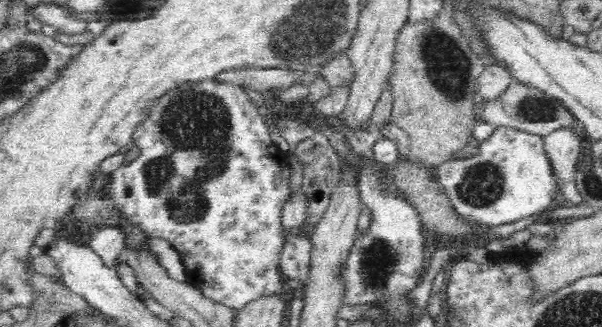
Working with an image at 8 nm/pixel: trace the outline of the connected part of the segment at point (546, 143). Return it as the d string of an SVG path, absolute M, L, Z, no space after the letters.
M567 128L543 137L543 149L550 163L557 191L566 202L584 203L582 195L576 188L574 170L580 154L581 138Z

